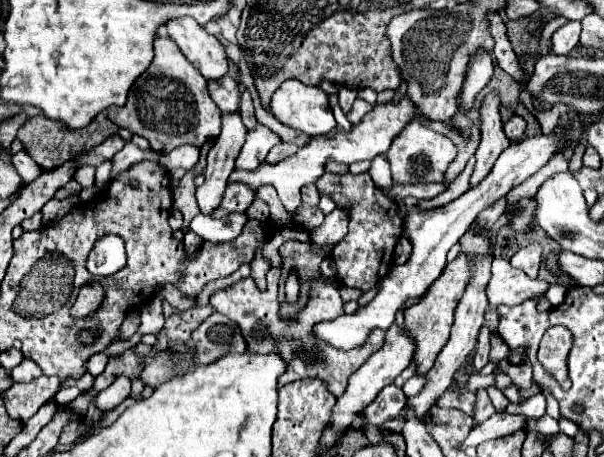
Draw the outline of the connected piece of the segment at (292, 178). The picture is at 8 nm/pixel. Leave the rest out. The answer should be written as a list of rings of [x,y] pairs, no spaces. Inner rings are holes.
[[[402,98],[398,104],[388,102],[386,106],[374,106],[372,112],[368,112],[364,116],[364,120],[360,124],[354,124],[350,132],[336,132],[334,136],[316,136],[310,138],[310,142],[306,146],[302,146],[296,154],[292,154],[290,158],[274,164],[274,166],[260,166],[258,170],[250,172],[250,182],[262,182],[262,184],[270,184],[276,188],[282,204],[286,206],[288,214],[294,218],[298,214],[298,208],[302,204],[300,200],[300,188],[306,184],[314,184],[322,174],[324,174],[324,166],[328,160],[340,162],[340,164],[354,164],[360,160],[372,160],[378,154],[386,154],[392,140],[402,132],[402,128],[416,116],[416,108],[412,106],[412,102],[408,98]]]

